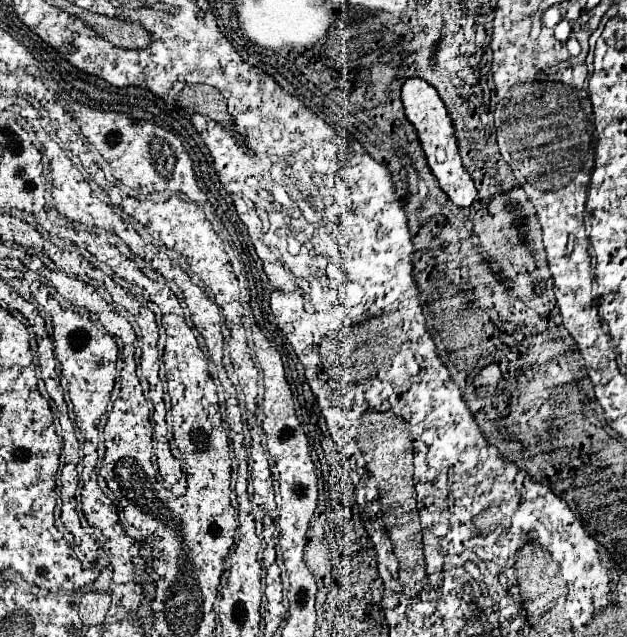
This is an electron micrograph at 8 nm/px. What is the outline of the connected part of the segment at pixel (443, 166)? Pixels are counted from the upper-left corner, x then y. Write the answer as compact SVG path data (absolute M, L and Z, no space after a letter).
M418 77L408 79L402 85L402 103L406 109L406 119L416 129L418 141L428 159L428 167L430 167L432 175L438 179L440 189L448 195L448 199L456 207L470 207L472 201L476 199L476 187L474 187L474 181L470 179L470 175L466 173L466 169L462 167L456 137L454 137L454 125L446 113L442 99L438 97L436 89L432 85L428 85L424 79L418 79Z

